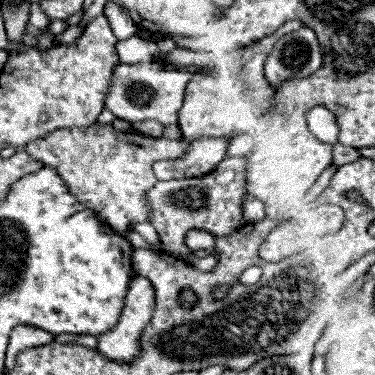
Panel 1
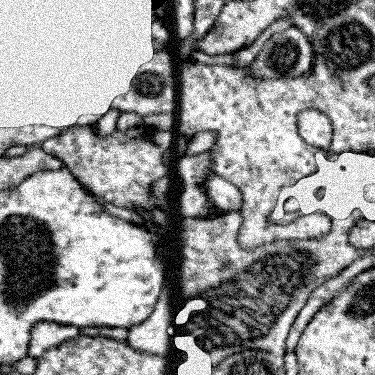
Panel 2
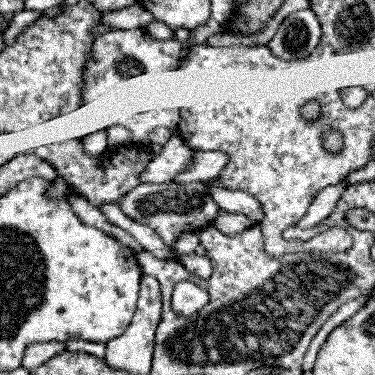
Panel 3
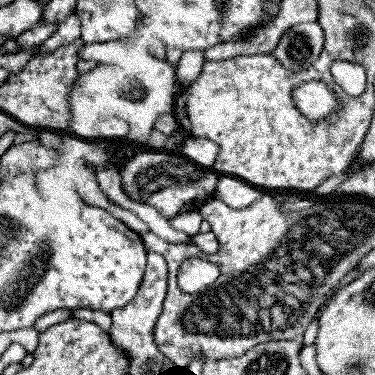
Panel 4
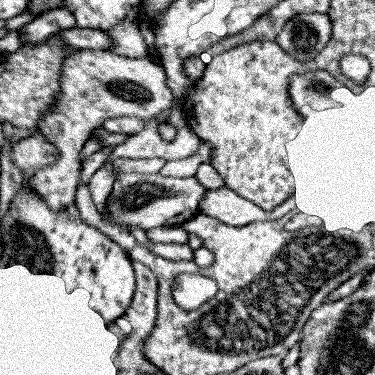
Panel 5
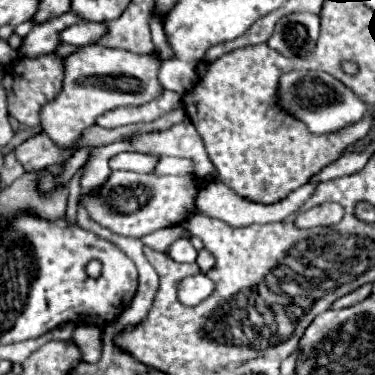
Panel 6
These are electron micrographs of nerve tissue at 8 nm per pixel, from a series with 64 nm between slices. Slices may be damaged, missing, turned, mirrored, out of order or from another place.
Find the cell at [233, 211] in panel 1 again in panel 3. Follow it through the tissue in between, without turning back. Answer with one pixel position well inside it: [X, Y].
[150, 204]

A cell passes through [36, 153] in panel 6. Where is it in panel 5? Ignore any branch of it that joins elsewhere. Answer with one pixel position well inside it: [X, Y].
[39, 151]

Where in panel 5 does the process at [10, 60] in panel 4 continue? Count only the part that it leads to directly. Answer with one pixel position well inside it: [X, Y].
[12, 41]

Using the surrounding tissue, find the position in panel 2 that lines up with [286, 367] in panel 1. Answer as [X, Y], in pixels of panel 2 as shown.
[260, 356]

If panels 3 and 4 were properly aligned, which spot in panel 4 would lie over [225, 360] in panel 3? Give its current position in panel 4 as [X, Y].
[230, 333]

